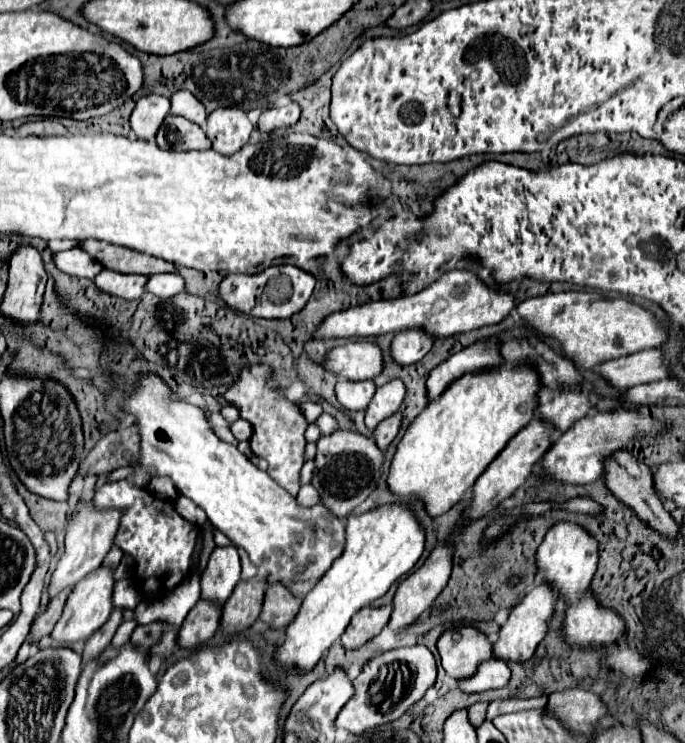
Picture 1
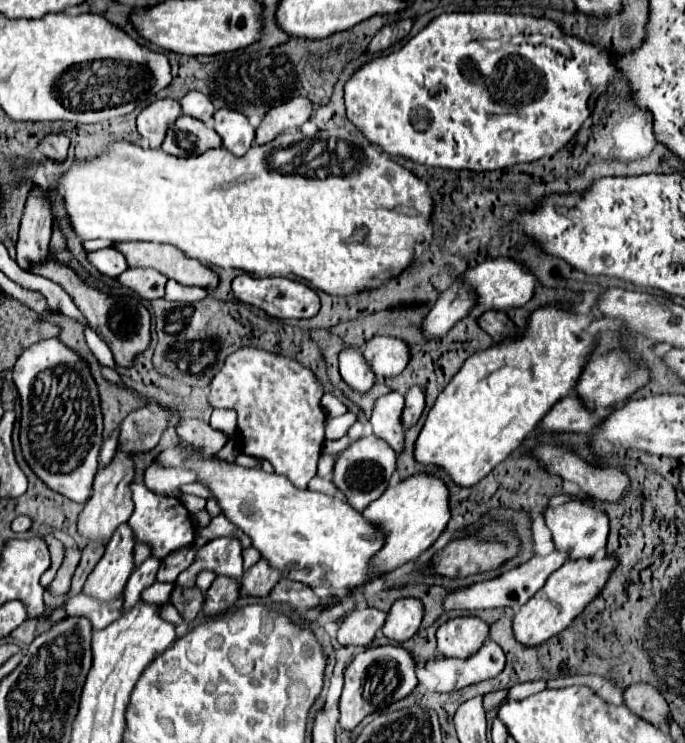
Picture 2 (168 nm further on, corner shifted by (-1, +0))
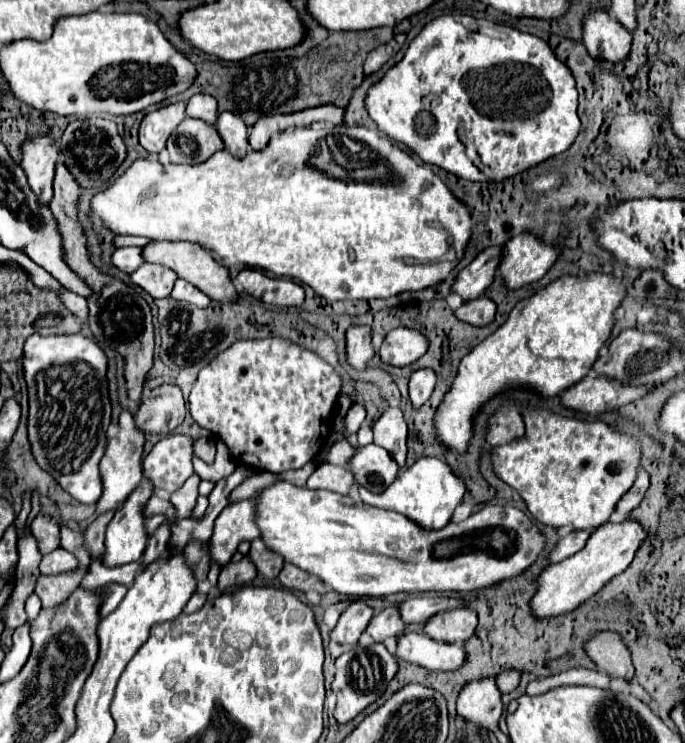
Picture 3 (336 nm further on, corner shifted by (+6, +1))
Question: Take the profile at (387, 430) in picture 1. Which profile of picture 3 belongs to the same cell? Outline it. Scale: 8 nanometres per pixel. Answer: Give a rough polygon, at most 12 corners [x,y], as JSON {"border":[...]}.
{"border":[[431,368],[411,374],[409,396],[415,408],[429,400],[437,374]]}

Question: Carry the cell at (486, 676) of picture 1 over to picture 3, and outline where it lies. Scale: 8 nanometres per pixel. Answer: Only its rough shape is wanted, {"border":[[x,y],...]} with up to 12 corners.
{"border":[[423,632],[397,638],[395,656],[427,670],[457,670],[463,644]]}

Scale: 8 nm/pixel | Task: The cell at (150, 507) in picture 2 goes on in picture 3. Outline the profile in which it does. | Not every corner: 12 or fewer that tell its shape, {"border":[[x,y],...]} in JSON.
{"border":[[153,496],[147,502],[145,514],[165,514],[175,518],[175,508],[169,500]]}

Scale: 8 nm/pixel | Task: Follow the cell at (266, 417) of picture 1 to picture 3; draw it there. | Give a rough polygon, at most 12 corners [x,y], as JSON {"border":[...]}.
{"border":[[283,338],[199,372],[191,416],[235,464],[315,460],[343,382]]}

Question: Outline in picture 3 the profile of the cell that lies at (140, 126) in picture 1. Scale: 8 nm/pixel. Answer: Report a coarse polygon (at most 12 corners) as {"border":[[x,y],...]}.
{"border":[[169,104],[147,114],[139,142],[161,152],[185,118],[185,104]]}

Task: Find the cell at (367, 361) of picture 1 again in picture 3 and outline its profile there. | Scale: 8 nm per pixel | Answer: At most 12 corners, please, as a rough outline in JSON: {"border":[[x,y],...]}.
{"border":[[395,328],[381,344],[381,360],[409,366],[429,348],[419,330]]}

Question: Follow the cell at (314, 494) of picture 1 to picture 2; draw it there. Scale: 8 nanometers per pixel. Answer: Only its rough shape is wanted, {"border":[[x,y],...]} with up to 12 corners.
{"border":[[330,477],[310,479],[310,491],[334,495],[334,487]]}

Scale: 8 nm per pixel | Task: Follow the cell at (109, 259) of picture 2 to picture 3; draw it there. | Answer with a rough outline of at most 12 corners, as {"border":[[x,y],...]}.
{"border":[[117,248],[111,256],[119,270],[131,274],[145,264],[143,248]]}

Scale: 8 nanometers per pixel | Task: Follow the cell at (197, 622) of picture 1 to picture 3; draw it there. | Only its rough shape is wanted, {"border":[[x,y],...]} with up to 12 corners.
{"border":[[251,558],[223,566],[217,586],[227,590],[257,576]]}

